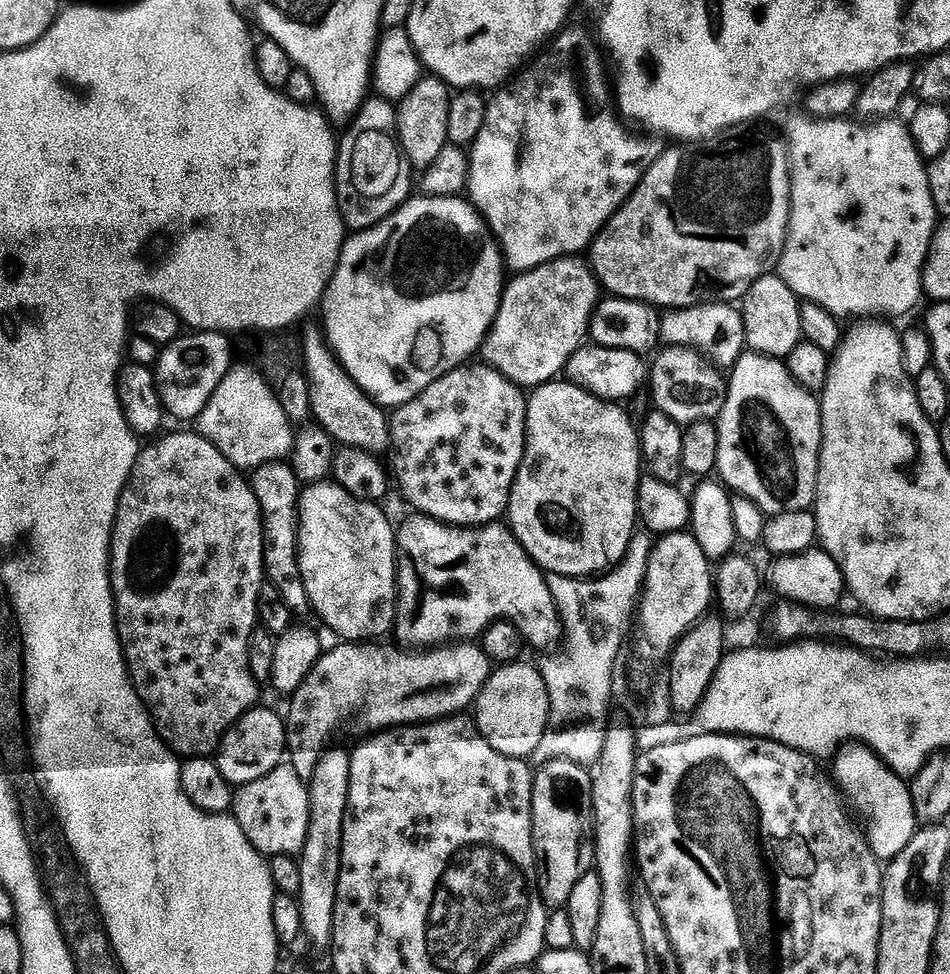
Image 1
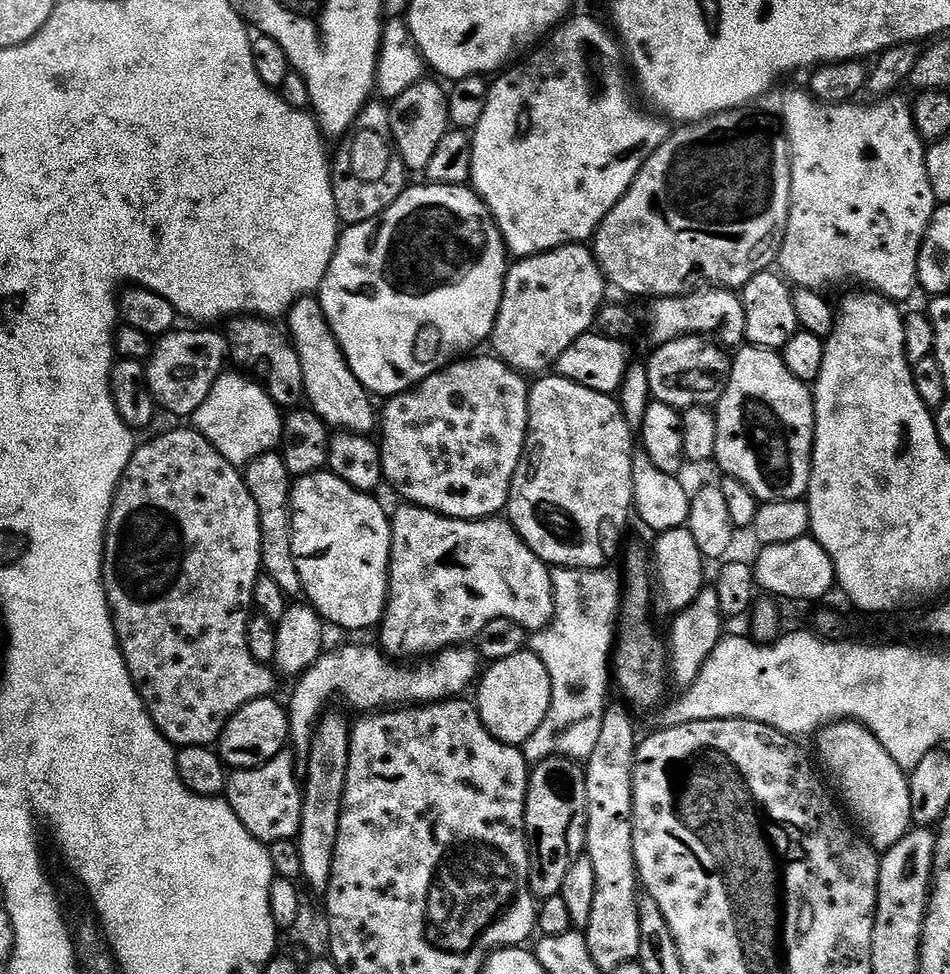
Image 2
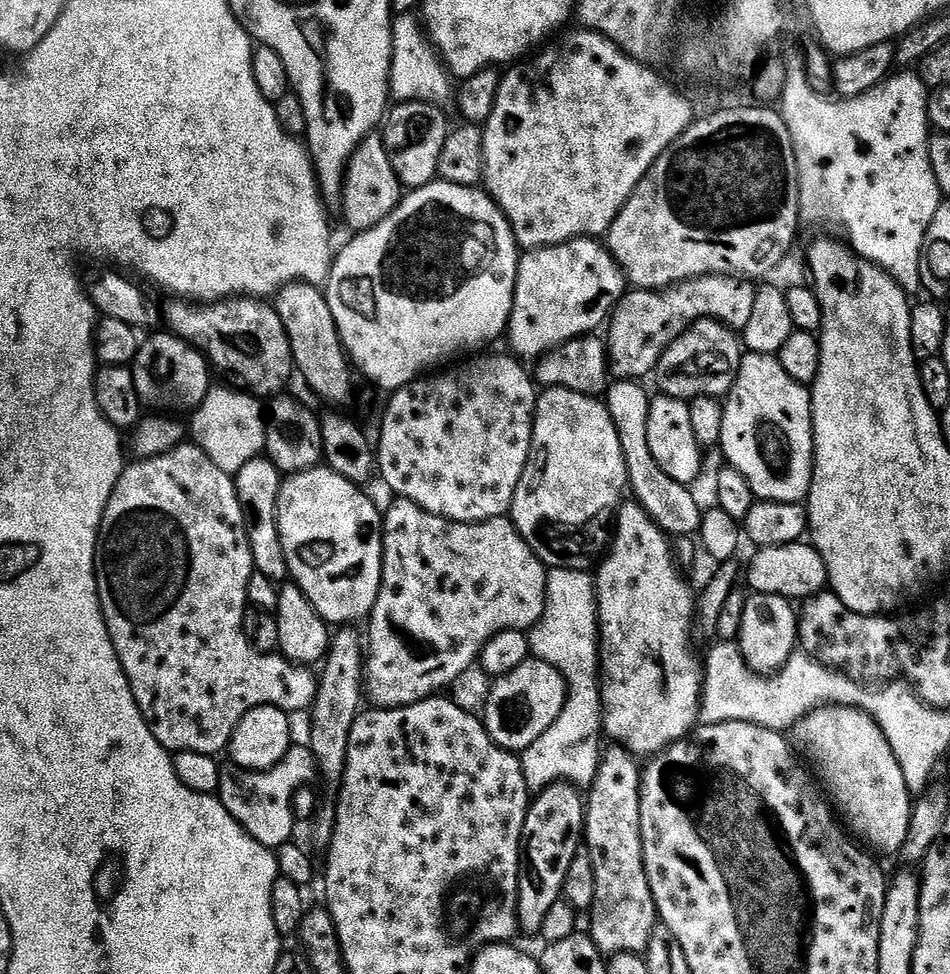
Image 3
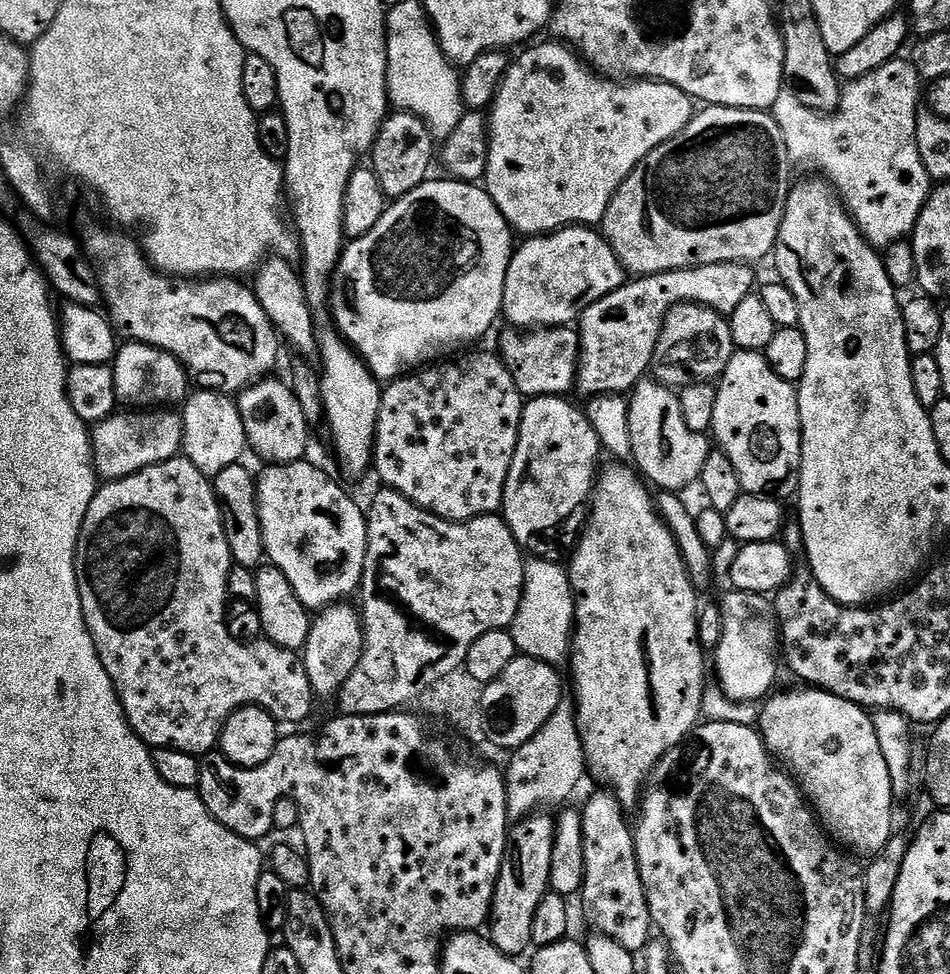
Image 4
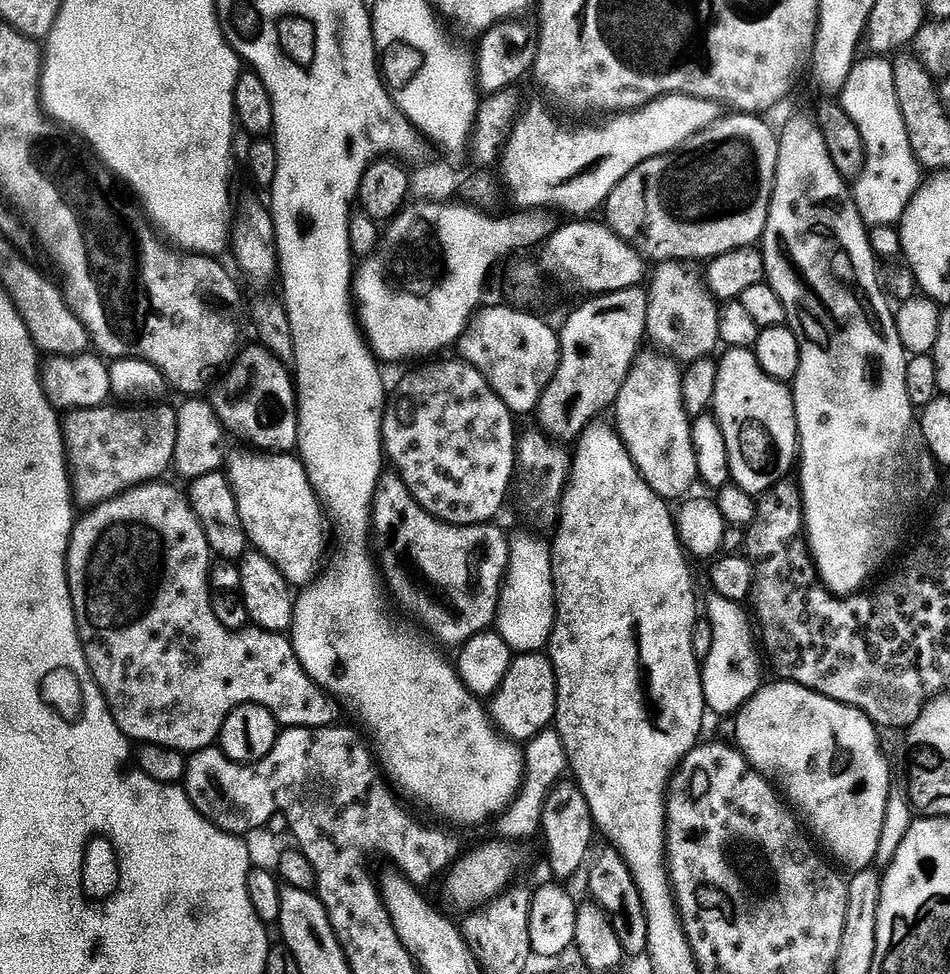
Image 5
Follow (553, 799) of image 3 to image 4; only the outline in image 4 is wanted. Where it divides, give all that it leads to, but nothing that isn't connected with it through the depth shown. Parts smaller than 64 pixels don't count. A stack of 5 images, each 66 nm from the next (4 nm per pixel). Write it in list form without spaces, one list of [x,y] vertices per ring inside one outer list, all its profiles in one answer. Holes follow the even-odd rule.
[[[531,814],[519,821],[510,832],[510,855],[496,883],[490,917],[490,939],[498,950],[508,956],[519,957],[519,952],[533,947],[534,910],[550,891],[550,868],[554,862],[556,822],[550,815]]]

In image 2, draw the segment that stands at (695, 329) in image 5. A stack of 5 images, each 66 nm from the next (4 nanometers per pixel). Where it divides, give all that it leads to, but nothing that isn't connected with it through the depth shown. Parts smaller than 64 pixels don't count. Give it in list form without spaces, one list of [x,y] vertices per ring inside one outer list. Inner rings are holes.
[[[681,336],[678,340],[659,345],[655,352],[656,357],[646,364],[653,401],[677,410],[687,410],[707,401],[704,400],[707,396],[715,397],[723,392],[724,385],[728,383],[729,353],[711,339],[702,336]]]

